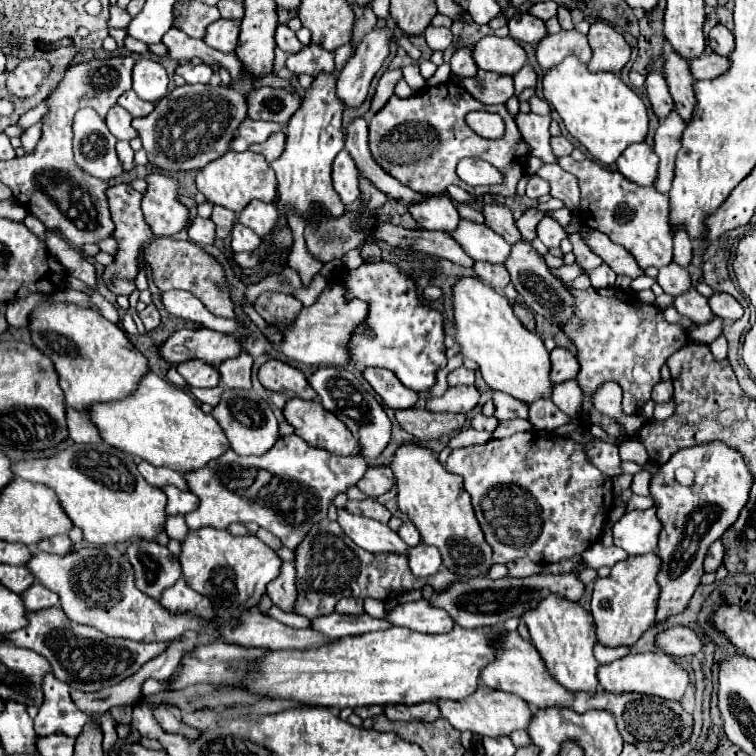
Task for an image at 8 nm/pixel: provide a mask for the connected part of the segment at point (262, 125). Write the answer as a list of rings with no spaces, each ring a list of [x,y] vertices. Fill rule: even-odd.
[[[246,119],[240,125],[240,129],[238,129],[238,133],[236,133],[234,141],[232,141],[232,151],[246,151],[254,143],[264,143],[268,139],[268,135],[272,135],[276,131],[282,131],[280,123]]]

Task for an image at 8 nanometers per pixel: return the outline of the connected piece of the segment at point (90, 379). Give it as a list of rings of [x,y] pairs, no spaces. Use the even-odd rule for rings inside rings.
[[[44,295],[46,301],[36,305],[28,317],[28,329],[32,335],[32,343],[36,349],[40,349],[44,355],[48,355],[54,363],[54,369],[58,373],[60,389],[66,395],[66,403],[74,409],[82,411],[88,409],[88,405],[96,401],[114,401],[122,399],[128,393],[132,393],[144,373],[148,373],[146,357],[126,339],[124,331],[118,329],[114,323],[104,319],[98,309],[92,307],[80,307],[74,303],[54,303],[50,301],[52,295]]]

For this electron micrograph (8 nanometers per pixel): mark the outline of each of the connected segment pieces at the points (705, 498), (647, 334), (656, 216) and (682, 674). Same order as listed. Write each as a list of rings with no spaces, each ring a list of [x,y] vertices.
[[[712,441],[680,449],[668,463],[664,463],[656,477],[652,477],[652,495],[658,507],[662,531],[658,539],[658,553],[662,571],[658,575],[660,601],[656,623],[680,613],[694,595],[704,573],[702,561],[712,541],[736,523],[736,517],[748,501],[752,487],[752,471],[744,463],[740,451]]]
[[[568,285],[568,289],[576,301],[574,307],[576,313],[572,321],[566,321],[562,325],[562,331],[578,349],[580,373],[576,381],[584,393],[580,415],[582,425],[594,439],[620,445],[626,439],[622,434],[622,427],[613,418],[602,415],[593,407],[592,393],[604,381],[618,381],[624,389],[622,411],[626,415],[640,413],[642,405],[650,399],[652,387],[660,381],[660,367],[672,353],[684,347],[688,339],[684,329],[678,323],[674,325],[668,323],[658,307],[644,305],[638,299],[628,297],[618,287],[606,287],[606,289],[588,287],[580,291]]]
[[[560,157],[558,165],[572,173],[580,185],[580,219],[586,227],[606,233],[612,243],[630,251],[642,269],[664,267],[672,261],[672,227],[668,225],[668,195],[656,189],[644,189],[632,185],[620,171],[606,169],[594,159],[574,161],[572,157]]]
[[[630,653],[620,661],[598,667],[598,681],[606,693],[644,693],[660,699],[680,701],[690,679],[688,673],[670,655],[658,653]]]

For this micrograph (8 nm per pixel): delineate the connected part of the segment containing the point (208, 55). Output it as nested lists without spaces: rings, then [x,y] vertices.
[[[170,29],[164,37],[162,43],[166,45],[168,59],[174,61],[190,61],[192,57],[200,57],[202,61],[206,61],[208,65],[217,64],[219,67],[225,67],[230,71],[232,79],[238,79],[238,73],[242,73],[242,67],[238,65],[240,61],[236,59],[236,54],[225,54],[216,49],[212,49],[206,43],[198,43],[198,39],[188,37],[186,33],[178,31],[178,29]]]

